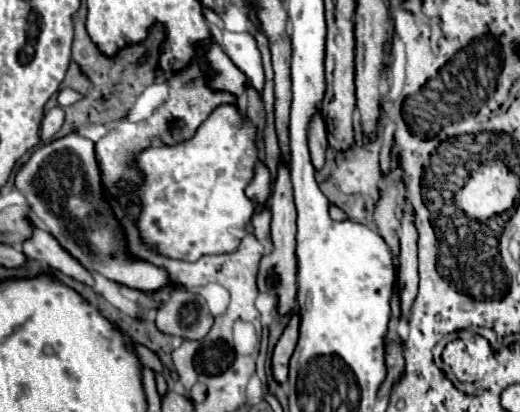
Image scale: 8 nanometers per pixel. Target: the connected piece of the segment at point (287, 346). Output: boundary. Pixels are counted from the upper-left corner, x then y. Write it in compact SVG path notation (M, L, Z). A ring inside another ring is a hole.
M294 313L274 349L274 355L272 355L272 371L274 371L276 381L280 381L280 383L286 381L286 377L288 377L288 361L290 361L296 341L298 341L298 327L300 327L300 315Z

